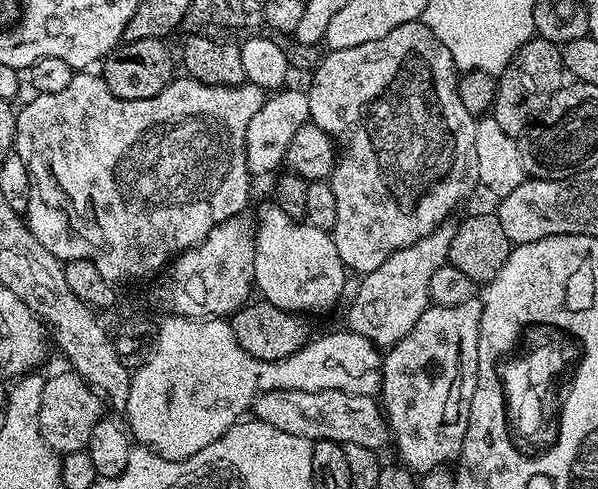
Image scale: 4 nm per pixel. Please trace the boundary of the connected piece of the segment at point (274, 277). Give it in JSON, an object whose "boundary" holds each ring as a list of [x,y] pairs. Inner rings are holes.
{"boundary":[[[274,204],[263,206],[257,217],[255,231],[255,284],[254,289],[261,293],[262,301],[273,304],[288,312],[302,312],[312,316],[318,310],[327,310],[343,294],[347,286],[349,271],[344,266],[341,256],[337,256],[337,244],[328,231],[313,228],[305,220],[290,218]]]}

